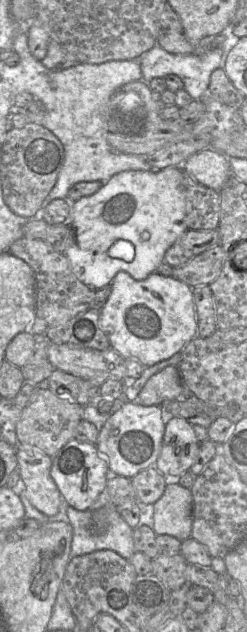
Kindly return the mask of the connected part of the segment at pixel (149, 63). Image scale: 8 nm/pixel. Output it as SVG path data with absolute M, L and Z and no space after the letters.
M156 44L135 60L141 66L142 79L147 85L153 78L164 79L170 74L175 74L180 77L184 84L184 89L192 99L201 101L208 93L211 73L215 69L222 67L222 50L221 48L215 48L202 55L172 54Z

